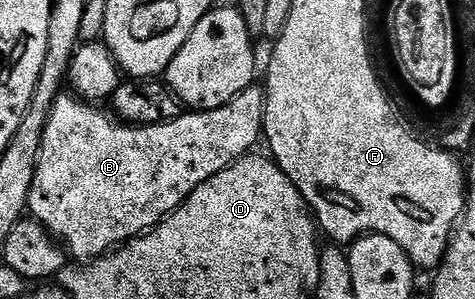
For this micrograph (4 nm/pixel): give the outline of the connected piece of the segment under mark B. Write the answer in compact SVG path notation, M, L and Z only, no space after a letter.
M247 86L222 108L186 112L170 124L157 126L130 126L99 105L61 93L46 120L46 132L42 132L27 213L48 229L73 259L102 258L130 239L139 238L173 214L194 188L257 149L256 141L261 141L264 132L264 90L258 87Z

